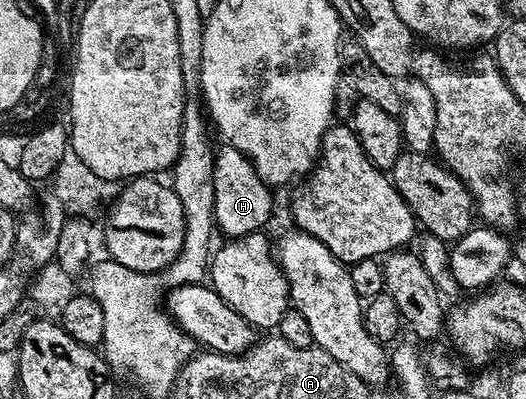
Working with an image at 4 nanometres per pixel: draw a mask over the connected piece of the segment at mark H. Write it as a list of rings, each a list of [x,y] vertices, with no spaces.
[[[227,142],[221,143],[221,145],[221,148],[219,145],[219,147],[215,149],[213,164],[213,218],[215,220],[215,227],[218,229],[219,235],[224,235],[224,238],[235,238],[237,236],[245,236],[251,232],[259,232],[265,227],[263,224],[272,216],[273,189],[261,176],[259,176],[251,160],[248,159],[248,156],[242,154],[242,150],[238,150]]]

